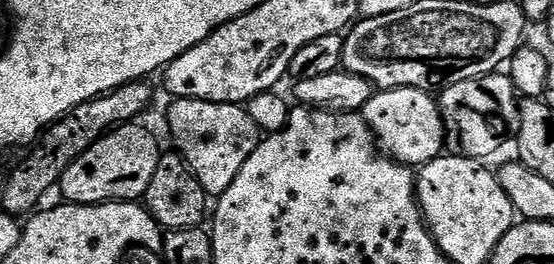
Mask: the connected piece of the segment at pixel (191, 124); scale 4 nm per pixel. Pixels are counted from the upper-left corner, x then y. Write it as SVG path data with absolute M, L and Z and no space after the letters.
M174 98L170 106L170 134L177 153L190 165L208 196L220 196L240 176L240 168L256 152L260 131L252 116L233 102L205 102L199 98Z

